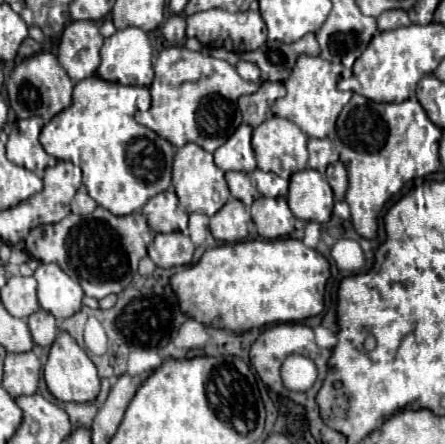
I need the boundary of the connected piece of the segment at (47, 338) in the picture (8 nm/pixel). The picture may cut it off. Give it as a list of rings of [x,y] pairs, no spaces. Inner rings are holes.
[[[40,309],[28,317],[28,327],[30,327],[34,343],[40,347],[50,347],[58,335],[56,317],[44,309]]]

